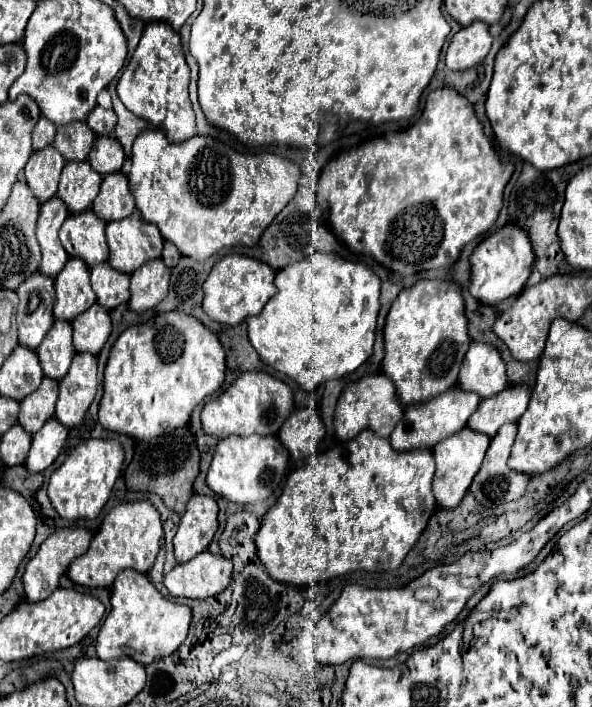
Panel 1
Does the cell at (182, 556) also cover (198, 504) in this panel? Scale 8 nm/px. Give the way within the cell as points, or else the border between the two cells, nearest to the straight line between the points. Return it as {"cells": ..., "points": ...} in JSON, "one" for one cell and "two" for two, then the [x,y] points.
{"cells":"one","points":[[186,545],[201,524],[199,515]]}

